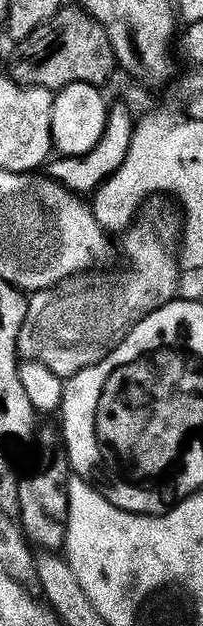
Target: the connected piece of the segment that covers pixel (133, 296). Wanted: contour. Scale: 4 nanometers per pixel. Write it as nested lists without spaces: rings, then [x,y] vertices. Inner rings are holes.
[[[147,213],[140,216],[122,234],[123,253],[127,256],[127,269],[119,269],[116,273],[95,273],[96,271],[80,271],[72,277],[66,277],[48,289],[39,289],[27,297],[25,319],[17,335],[17,353],[20,358],[30,358],[44,364],[54,375],[66,379],[77,371],[97,363],[145,315],[149,315],[157,307],[176,296],[175,288],[179,285],[181,268],[177,260],[177,241],[171,238],[169,230],[163,226],[163,217],[159,213]]]

